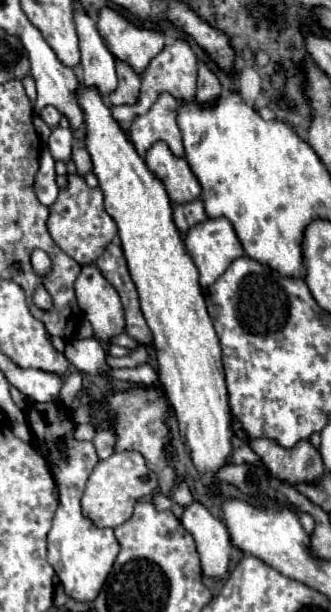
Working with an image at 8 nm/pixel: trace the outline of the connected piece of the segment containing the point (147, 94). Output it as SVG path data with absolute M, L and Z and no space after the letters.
M177 39L173 45L167 45L157 57L151 59L149 67L145 69L145 73L141 75L141 95L139 95L139 103L137 105L121 105L121 107L111 107L111 113L113 113L113 119L119 123L119 125L131 125L135 117L139 115L145 115L153 101L157 101L157 97L161 93L169 93L173 95L175 99L179 101L193 101L195 99L195 81L197 81L197 59L195 59L195 53L191 51L189 43L183 41L183 39Z

